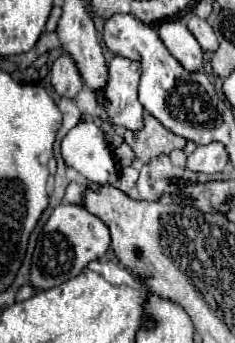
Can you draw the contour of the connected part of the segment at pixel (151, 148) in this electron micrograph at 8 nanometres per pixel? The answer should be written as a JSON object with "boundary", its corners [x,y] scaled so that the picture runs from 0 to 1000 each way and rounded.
{"boundary":[[[613,329],[613,370],[596,382],[536,382],[528,411],[562,429],[579,458],[604,475],[630,475],[681,446],[723,446],[740,434],[783,434],[791,405],[715,382],[672,347],[638,329]]]}

